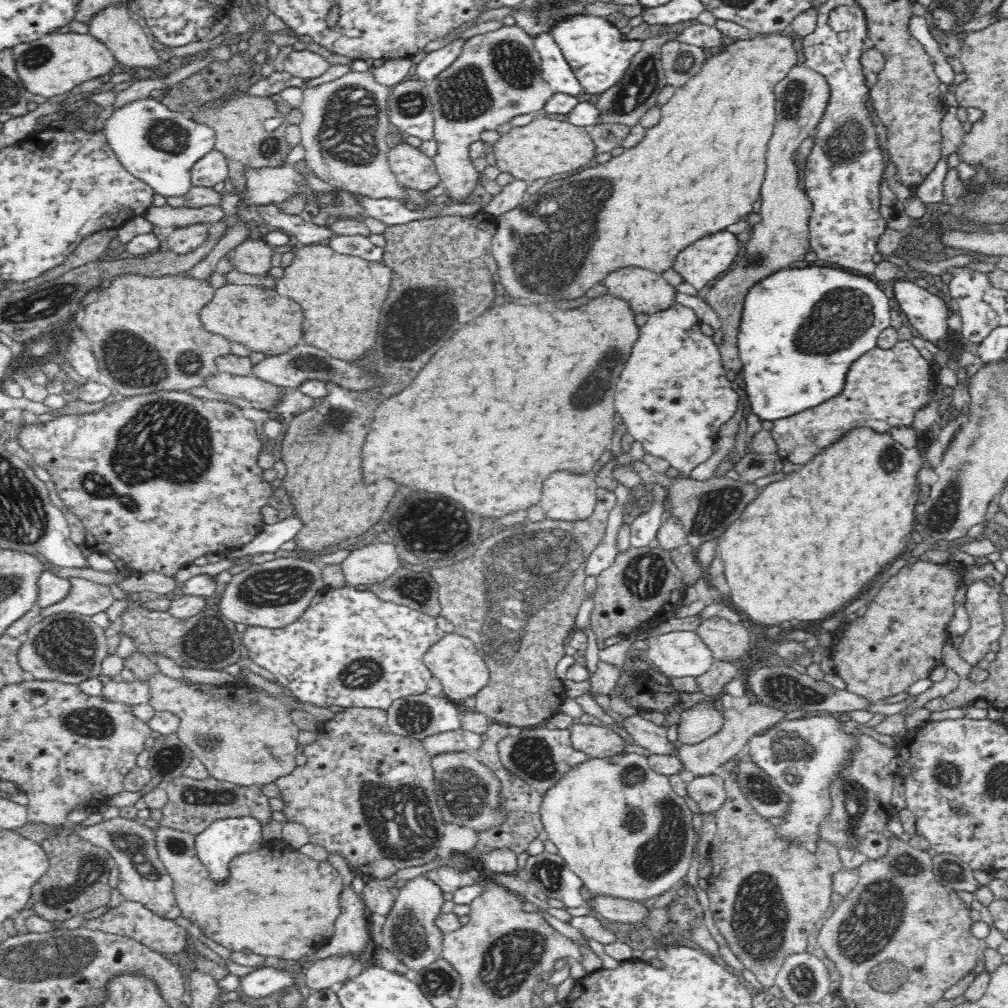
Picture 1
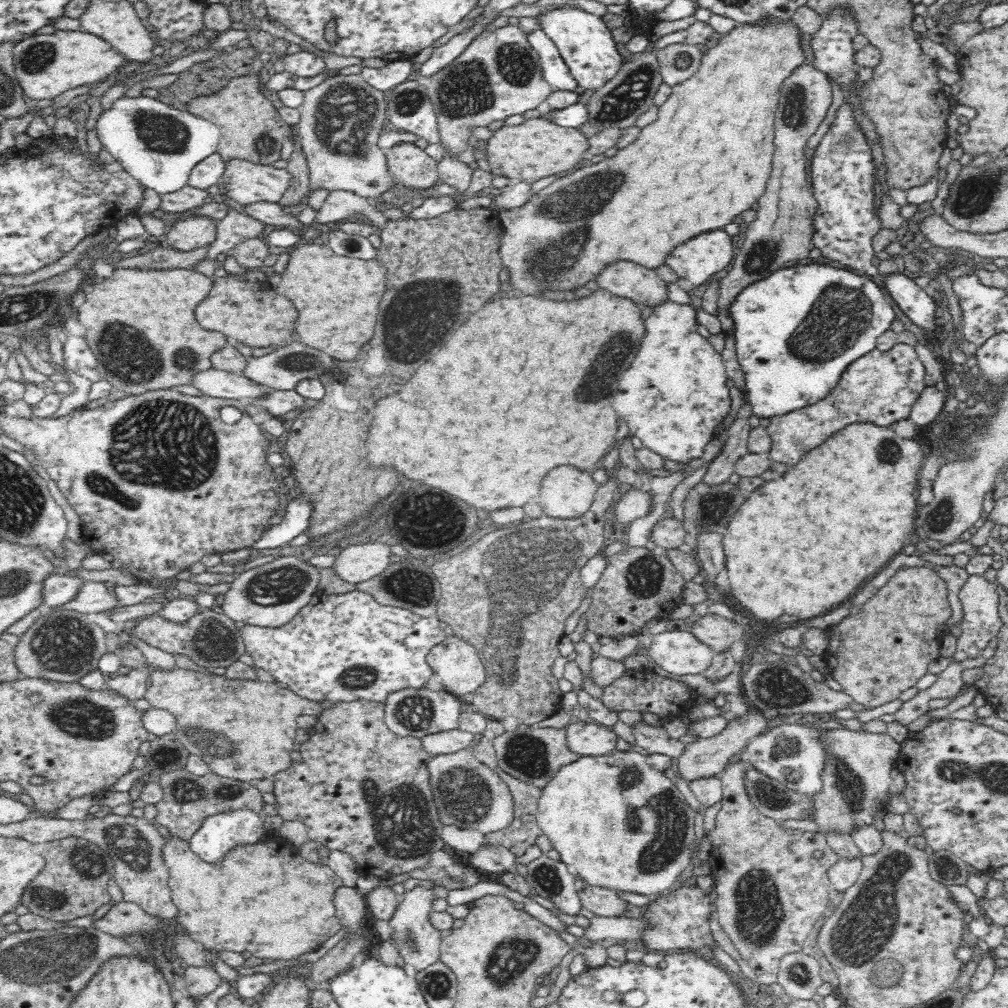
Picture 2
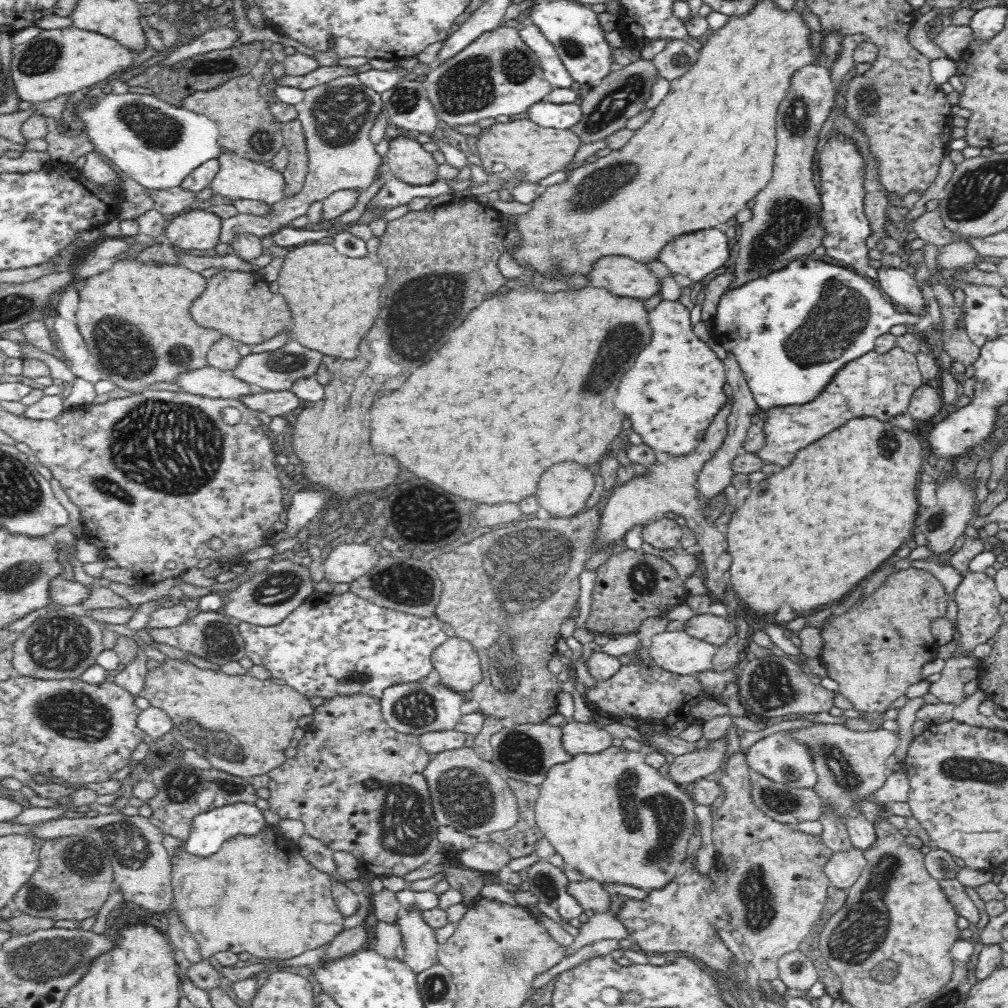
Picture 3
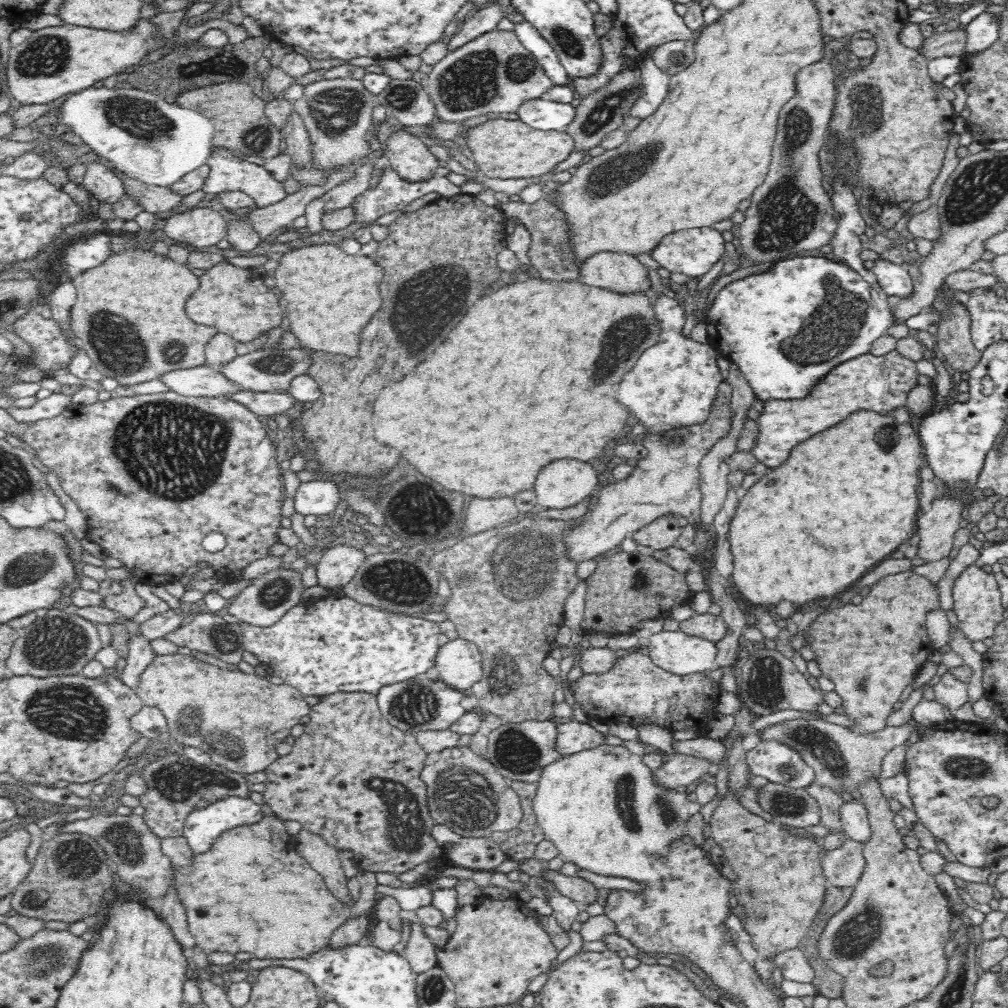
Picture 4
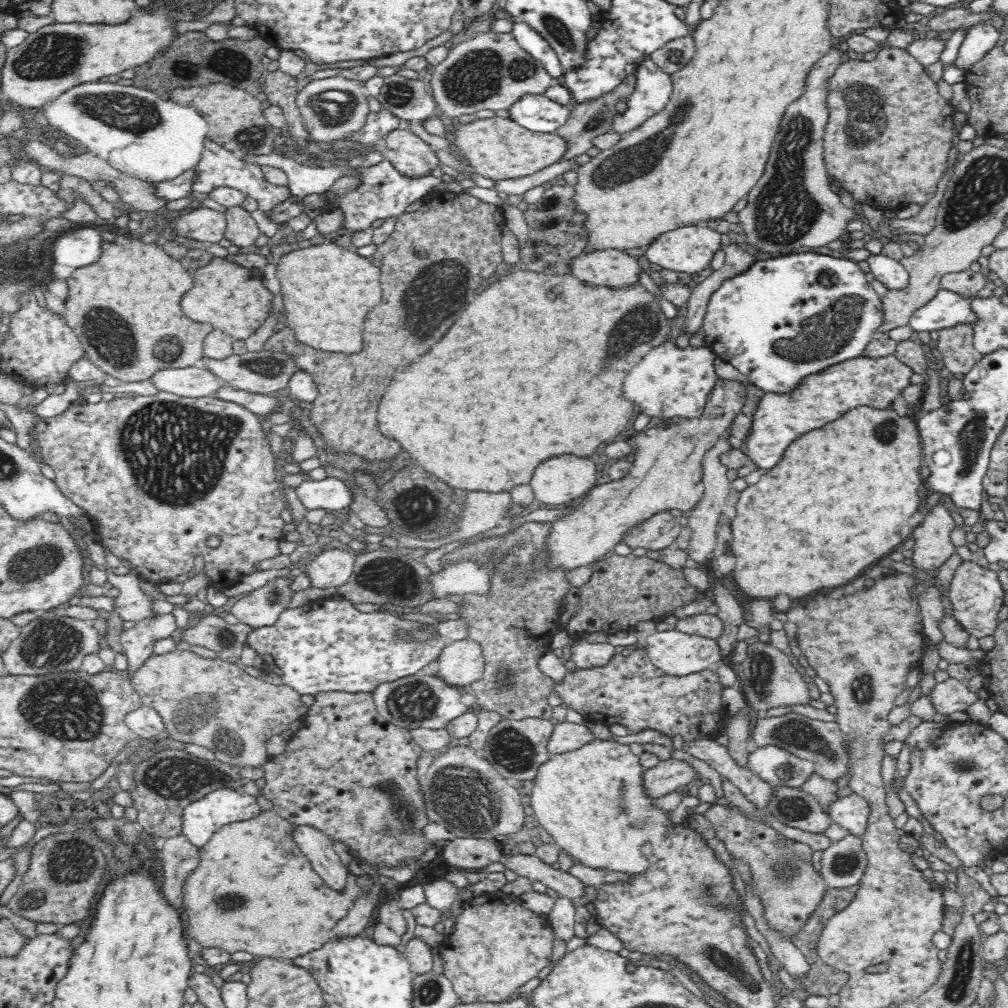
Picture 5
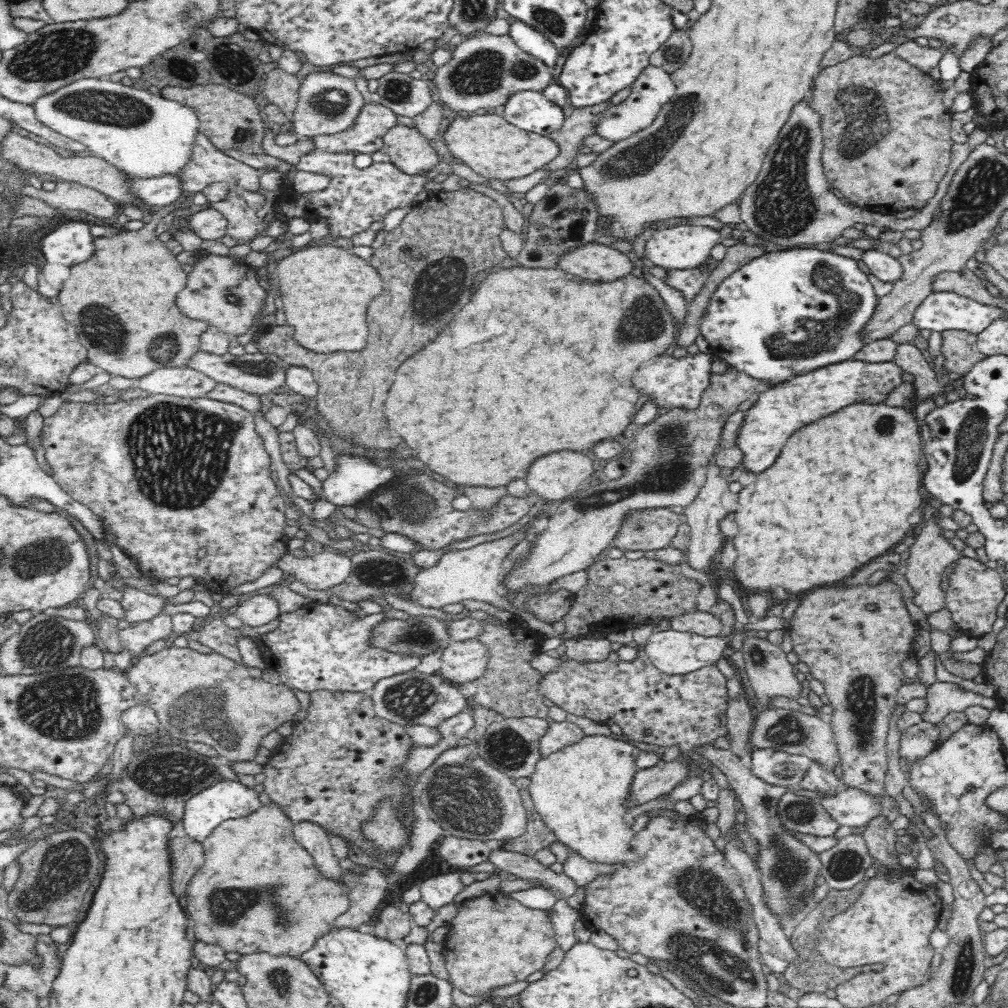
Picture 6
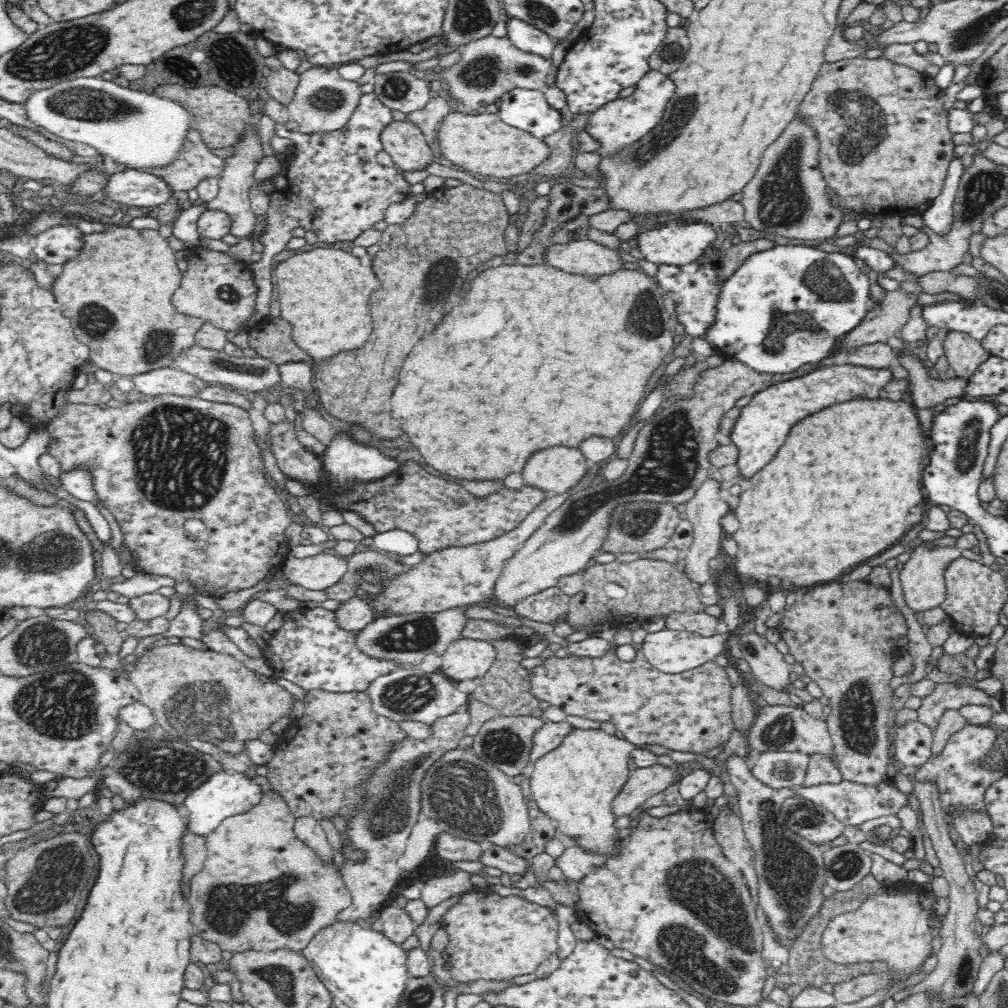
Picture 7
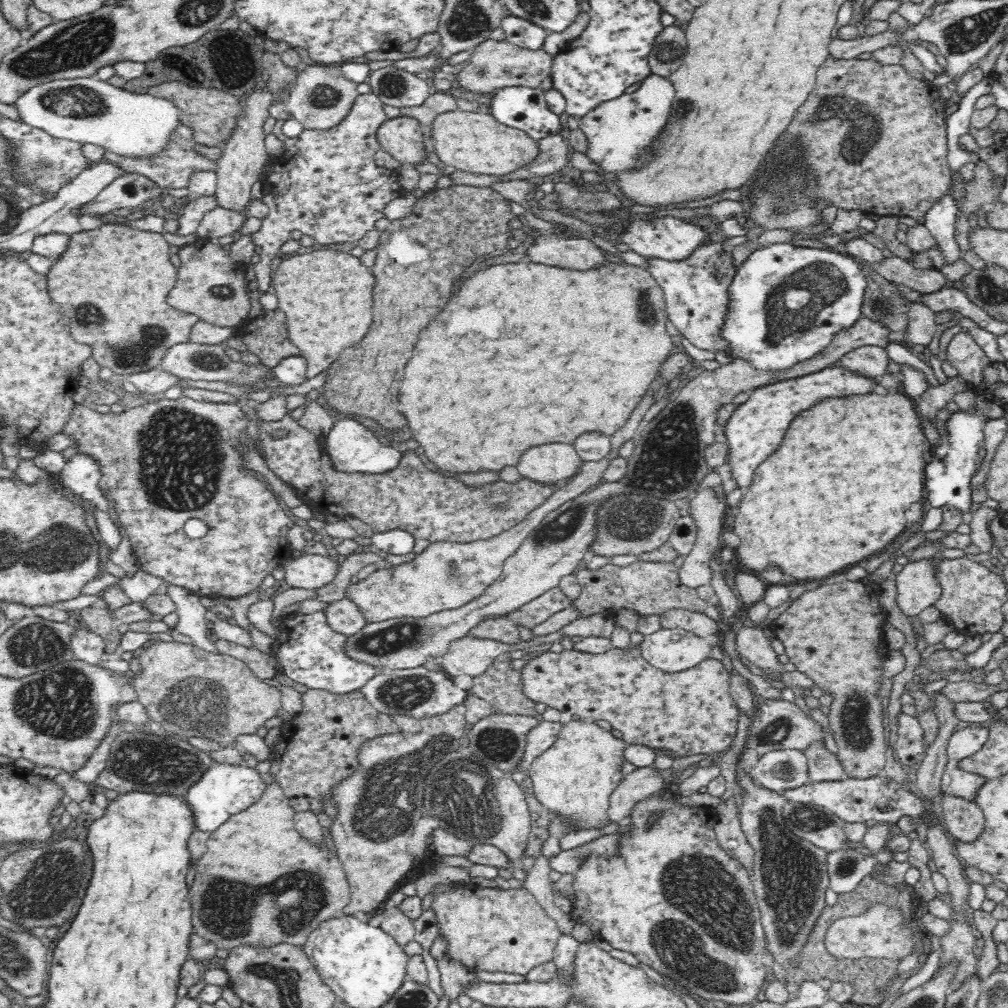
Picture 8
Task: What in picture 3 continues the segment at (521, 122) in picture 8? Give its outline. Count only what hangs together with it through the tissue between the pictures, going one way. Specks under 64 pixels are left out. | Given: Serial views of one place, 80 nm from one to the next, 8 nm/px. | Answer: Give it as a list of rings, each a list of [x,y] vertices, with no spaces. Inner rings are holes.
[[[543,101],[527,111],[528,119],[544,127],[570,129],[582,118],[581,106],[576,104],[553,104]]]

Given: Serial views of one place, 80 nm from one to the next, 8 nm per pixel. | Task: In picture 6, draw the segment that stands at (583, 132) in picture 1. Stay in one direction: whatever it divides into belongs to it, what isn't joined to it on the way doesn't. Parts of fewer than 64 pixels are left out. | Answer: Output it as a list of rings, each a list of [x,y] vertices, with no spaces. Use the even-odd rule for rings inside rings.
[[[495,112],[454,118],[443,138],[452,156],[459,158],[480,176],[502,181],[522,178],[544,169],[560,154],[560,145],[550,134],[522,130]]]

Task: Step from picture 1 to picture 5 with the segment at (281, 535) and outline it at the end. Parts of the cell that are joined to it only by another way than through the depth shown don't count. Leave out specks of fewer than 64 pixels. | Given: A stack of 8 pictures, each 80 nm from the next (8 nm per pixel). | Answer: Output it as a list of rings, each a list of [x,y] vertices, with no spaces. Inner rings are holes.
[[[336,478],[306,480],[295,488],[300,504],[310,510],[324,510],[327,514],[350,506],[350,493],[344,482]]]

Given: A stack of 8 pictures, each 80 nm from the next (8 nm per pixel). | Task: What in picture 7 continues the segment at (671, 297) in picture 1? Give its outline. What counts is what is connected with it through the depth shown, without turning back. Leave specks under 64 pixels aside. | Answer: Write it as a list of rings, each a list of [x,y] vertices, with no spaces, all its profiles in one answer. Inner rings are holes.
[[[592,240],[560,243],[546,250],[546,259],[550,265],[580,276],[610,276],[614,272],[625,270],[626,257],[625,253]]]

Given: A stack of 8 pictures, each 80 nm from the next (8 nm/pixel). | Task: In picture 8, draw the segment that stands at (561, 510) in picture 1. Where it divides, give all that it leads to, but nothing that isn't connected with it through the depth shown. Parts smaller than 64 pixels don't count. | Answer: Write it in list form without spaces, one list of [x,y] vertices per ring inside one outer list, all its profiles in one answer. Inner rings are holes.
[[[546,444],[530,448],[517,469],[522,478],[557,491],[582,471],[583,464],[573,445]]]

